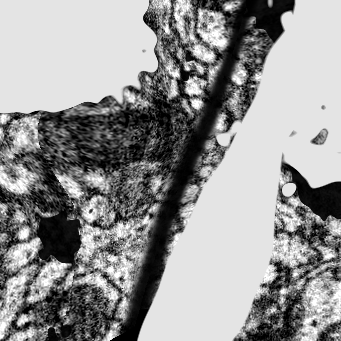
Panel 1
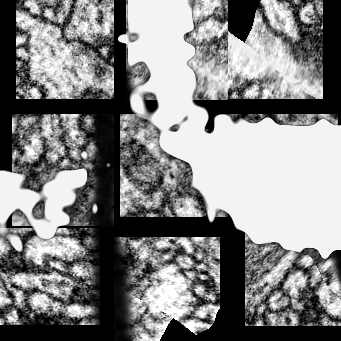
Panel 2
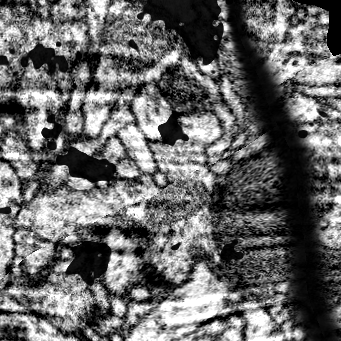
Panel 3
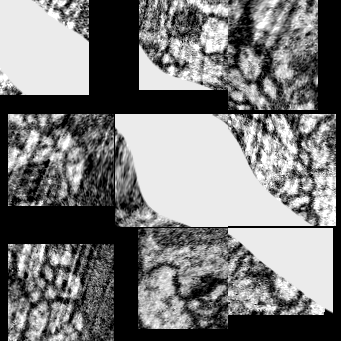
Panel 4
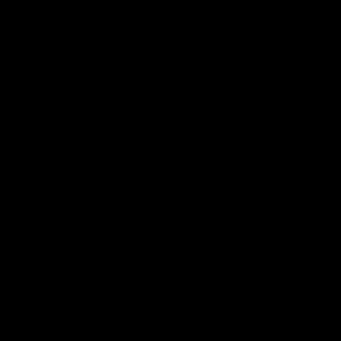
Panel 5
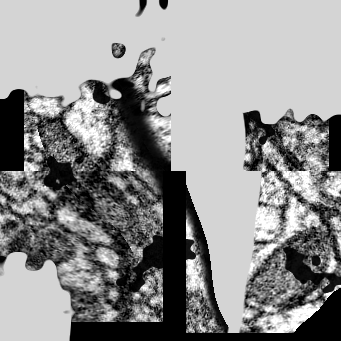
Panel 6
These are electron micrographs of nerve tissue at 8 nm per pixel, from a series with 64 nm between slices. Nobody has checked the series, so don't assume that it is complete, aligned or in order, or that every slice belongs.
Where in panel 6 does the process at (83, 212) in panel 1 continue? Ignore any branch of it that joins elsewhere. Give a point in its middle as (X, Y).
(34, 205)

